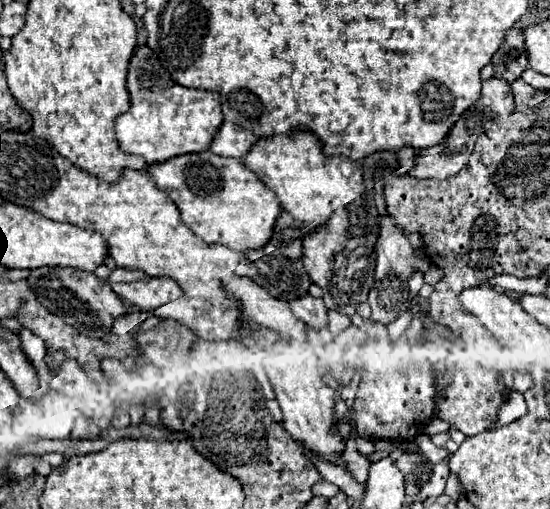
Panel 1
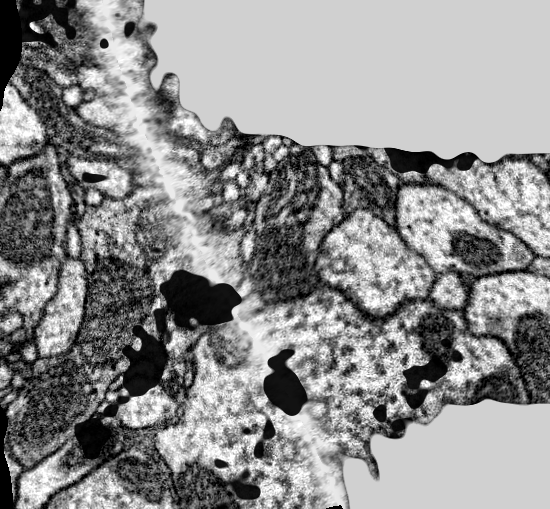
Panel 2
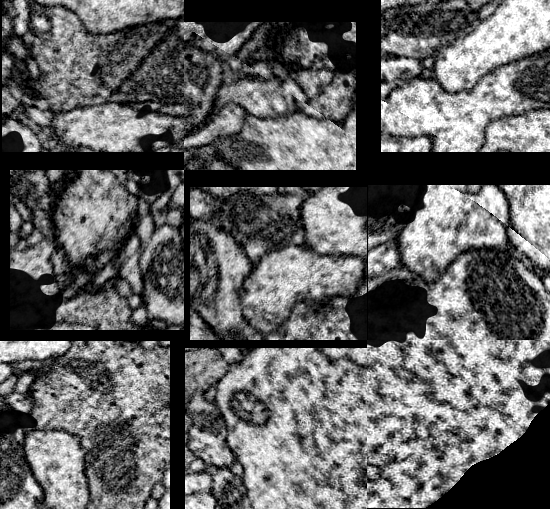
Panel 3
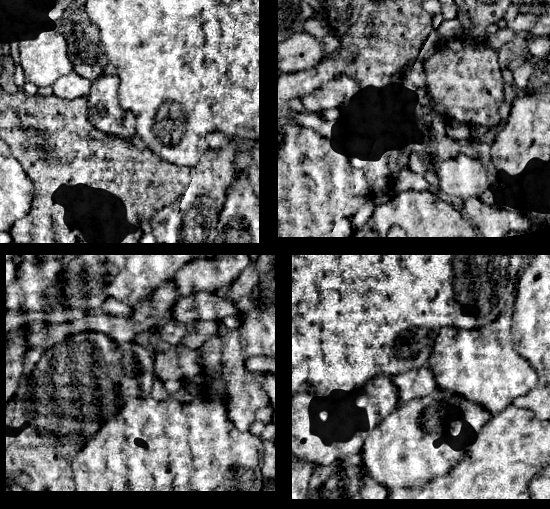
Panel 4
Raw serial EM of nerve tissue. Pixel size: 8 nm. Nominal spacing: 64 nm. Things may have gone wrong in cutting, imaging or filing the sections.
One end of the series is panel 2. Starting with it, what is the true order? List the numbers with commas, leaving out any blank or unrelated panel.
2, 1, 3, 4

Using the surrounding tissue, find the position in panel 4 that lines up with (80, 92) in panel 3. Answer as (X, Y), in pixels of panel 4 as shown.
(11, 418)

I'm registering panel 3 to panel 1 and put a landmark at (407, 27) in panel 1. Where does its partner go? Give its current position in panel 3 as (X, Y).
(330, 460)

